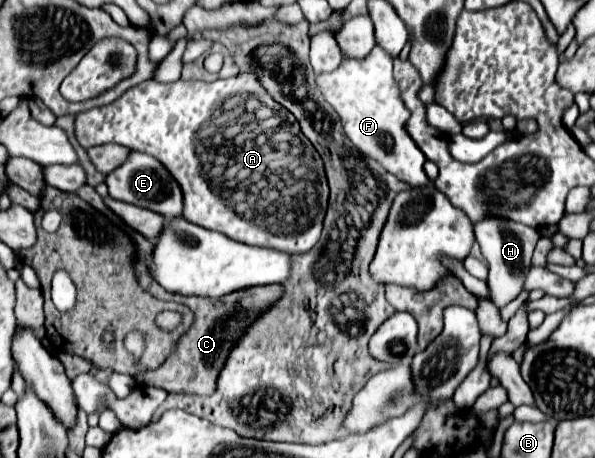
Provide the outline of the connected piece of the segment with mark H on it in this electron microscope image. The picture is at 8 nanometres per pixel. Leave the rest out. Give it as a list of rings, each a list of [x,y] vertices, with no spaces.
[[[485,215],[475,223],[475,239],[481,245],[481,253],[489,263],[487,283],[489,283],[491,299],[499,309],[521,293],[525,275],[531,267],[531,255],[539,237],[541,235],[537,229],[523,223],[513,223],[509,219],[501,219],[497,215]]]

